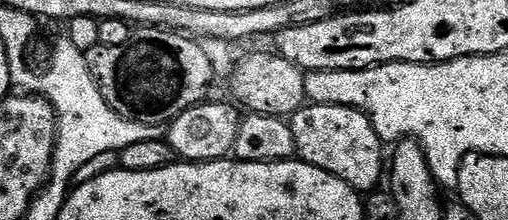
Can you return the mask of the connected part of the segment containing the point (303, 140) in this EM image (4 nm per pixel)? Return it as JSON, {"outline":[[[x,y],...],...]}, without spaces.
{"outline":[[[313,104],[299,108],[289,118],[293,138],[295,139],[295,156],[304,164],[312,164],[337,178],[341,178],[348,186],[360,194],[370,193],[380,187],[379,179],[385,176],[385,156],[383,160],[384,141],[380,140],[373,126],[371,117],[359,108],[337,106],[336,104]]]}

